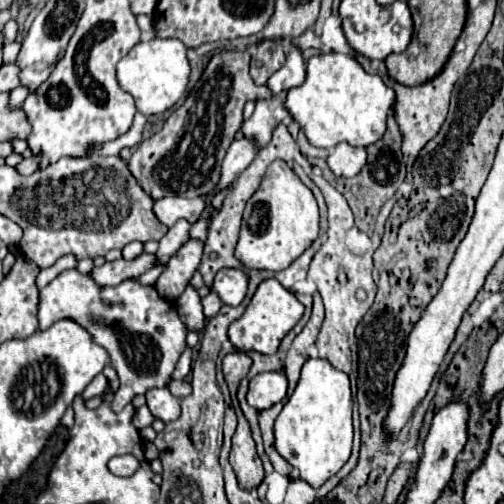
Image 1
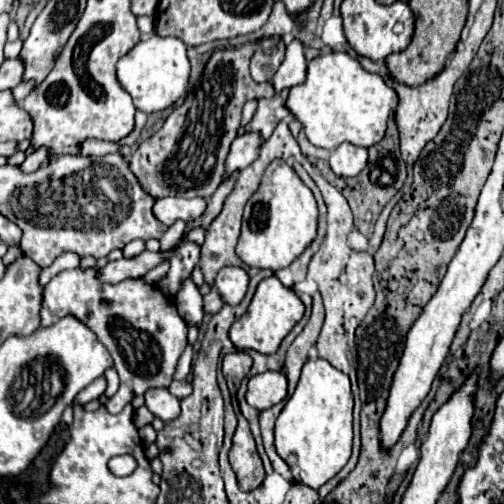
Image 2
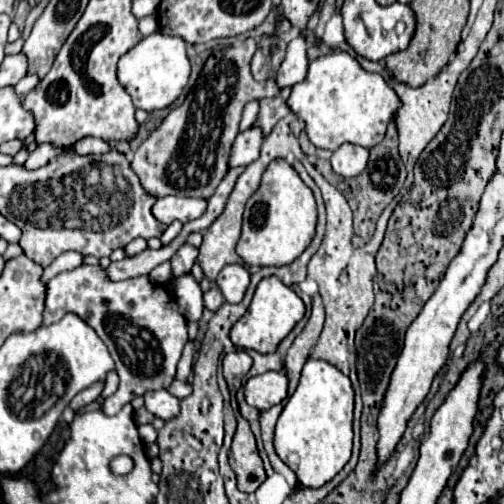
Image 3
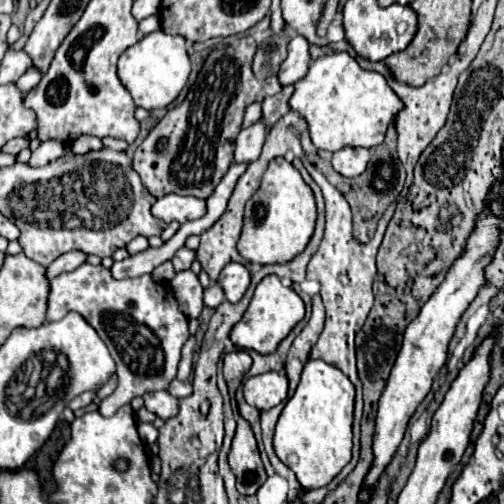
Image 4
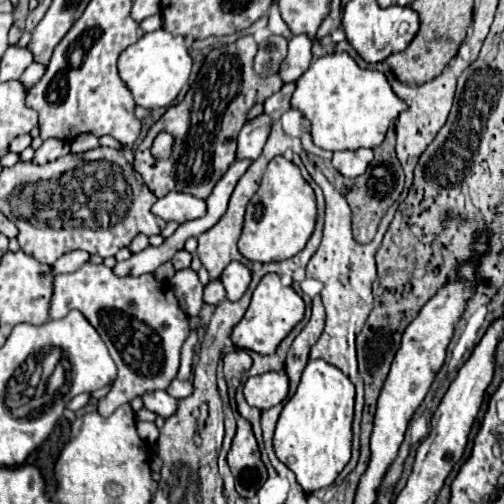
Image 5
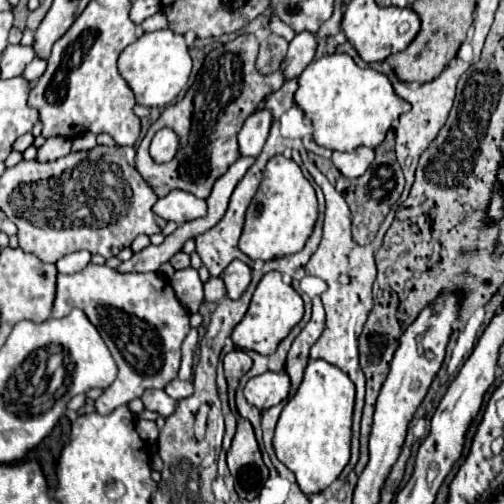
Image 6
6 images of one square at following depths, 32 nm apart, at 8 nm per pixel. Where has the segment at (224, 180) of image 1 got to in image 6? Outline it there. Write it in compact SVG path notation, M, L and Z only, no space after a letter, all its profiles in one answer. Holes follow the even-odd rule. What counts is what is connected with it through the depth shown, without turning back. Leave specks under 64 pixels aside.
M268 108L256 110L254 114L248 116L242 130L238 132L238 144L240 144L242 156L258 156L260 154L260 150L268 138L270 124L272 124L272 114L268 112Z

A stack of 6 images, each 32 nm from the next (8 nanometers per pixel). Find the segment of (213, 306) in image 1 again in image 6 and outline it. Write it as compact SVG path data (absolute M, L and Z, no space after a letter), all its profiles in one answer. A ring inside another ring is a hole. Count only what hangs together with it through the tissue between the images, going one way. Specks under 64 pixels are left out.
M210 276L210 280L204 284L204 298L210 302L220 302L226 296L224 280L220 276Z

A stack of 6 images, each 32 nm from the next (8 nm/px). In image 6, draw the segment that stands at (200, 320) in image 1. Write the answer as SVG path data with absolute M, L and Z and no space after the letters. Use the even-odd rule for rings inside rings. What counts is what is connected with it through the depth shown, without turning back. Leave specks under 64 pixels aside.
M184 268L178 270L172 280L170 280L178 300L184 304L184 308L188 312L198 312L198 306L204 300L204 292L202 292L202 280L198 276L196 268Z

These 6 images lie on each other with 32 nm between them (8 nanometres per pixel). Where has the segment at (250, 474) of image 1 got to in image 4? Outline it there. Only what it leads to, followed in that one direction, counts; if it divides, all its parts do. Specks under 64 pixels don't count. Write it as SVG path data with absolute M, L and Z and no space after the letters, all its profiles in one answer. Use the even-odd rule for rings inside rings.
M236 418L236 422L238 428L232 440L232 450L228 454L228 464L236 476L238 492L244 496L254 496L266 482L266 470L248 420Z

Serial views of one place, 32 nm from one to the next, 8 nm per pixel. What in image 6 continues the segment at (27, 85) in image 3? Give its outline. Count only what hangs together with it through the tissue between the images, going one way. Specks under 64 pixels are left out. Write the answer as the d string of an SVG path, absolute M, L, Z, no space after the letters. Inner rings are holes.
M36 56L36 58L26 66L26 70L22 72L22 76L24 76L26 80L34 82L34 80L38 80L38 78L44 74L44 68L46 68L46 60L40 60L40 56Z

